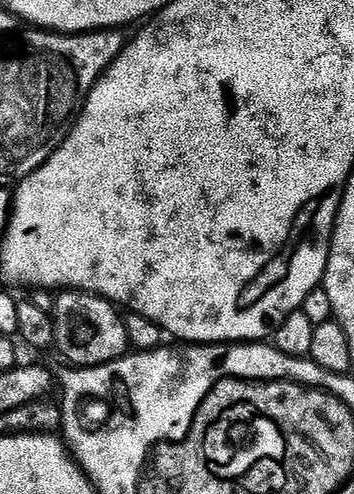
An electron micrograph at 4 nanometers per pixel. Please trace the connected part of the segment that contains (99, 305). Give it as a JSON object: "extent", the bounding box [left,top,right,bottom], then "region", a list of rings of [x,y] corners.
{"extent":[52,290,130,368],"region":[[[66,290],[61,293],[58,305],[52,311],[56,321],[56,344],[71,360],[71,365],[81,368],[95,368],[127,355],[130,339],[123,313],[113,300],[108,300],[96,292]]]}

